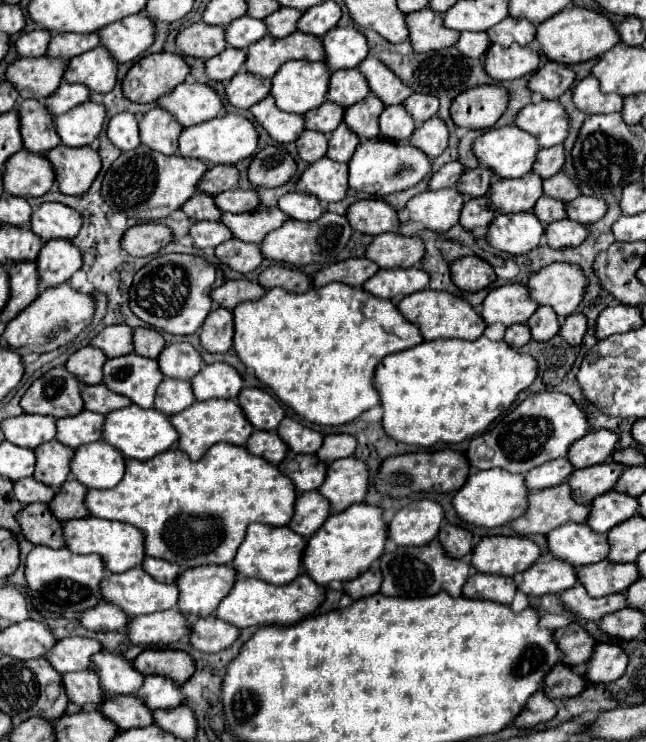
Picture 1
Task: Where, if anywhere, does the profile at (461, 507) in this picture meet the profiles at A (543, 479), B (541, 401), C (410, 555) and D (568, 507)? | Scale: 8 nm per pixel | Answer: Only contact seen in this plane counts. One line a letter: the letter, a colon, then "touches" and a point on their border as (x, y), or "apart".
A: touches (525, 483)
B: touches (498, 467)
C: apart
D: touches (523, 512)

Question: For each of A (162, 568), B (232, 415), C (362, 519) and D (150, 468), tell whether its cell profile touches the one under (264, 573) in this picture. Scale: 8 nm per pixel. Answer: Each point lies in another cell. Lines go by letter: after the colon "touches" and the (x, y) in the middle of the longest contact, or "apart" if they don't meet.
A: apart
B: apart
C: touches (302, 555)
D: touches (245, 534)

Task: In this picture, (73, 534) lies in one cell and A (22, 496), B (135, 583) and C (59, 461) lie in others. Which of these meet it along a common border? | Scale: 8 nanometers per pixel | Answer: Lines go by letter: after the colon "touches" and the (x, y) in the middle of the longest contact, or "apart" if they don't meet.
A: apart
B: touches (125, 570)
C: apart

